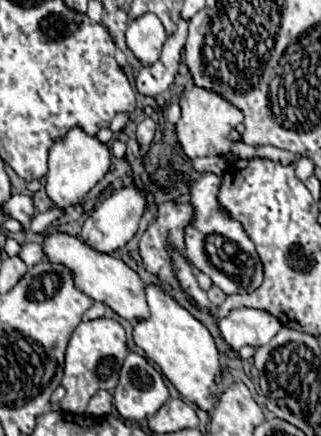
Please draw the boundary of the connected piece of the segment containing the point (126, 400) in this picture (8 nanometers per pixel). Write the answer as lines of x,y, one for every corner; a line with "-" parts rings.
131,352
123,362
123,368
119,372
119,384
115,388
115,408
121,414
121,418
125,420
151,418
167,400
169,400
169,390
163,382
161,372
157,372
143,356

